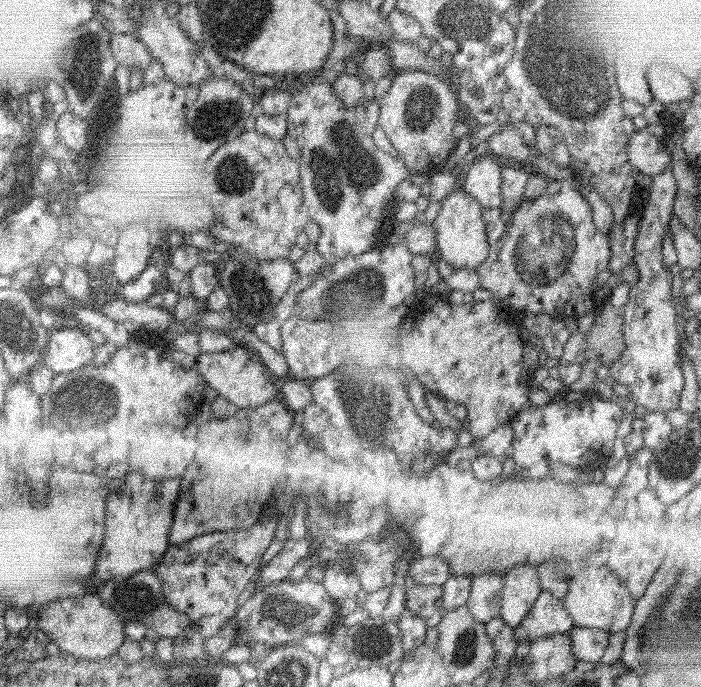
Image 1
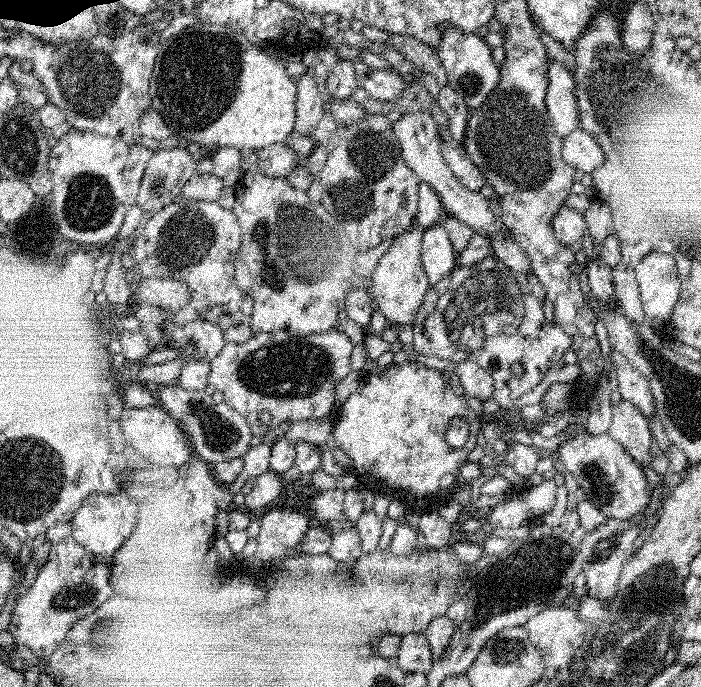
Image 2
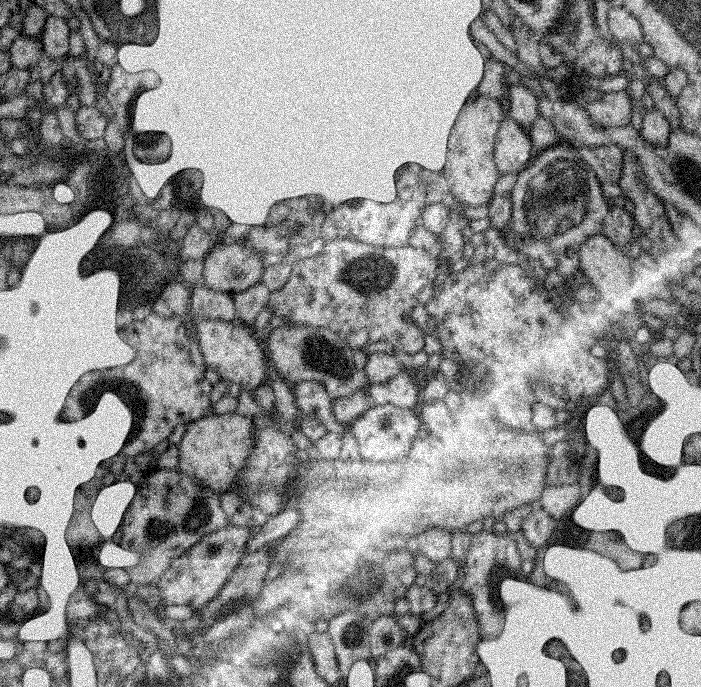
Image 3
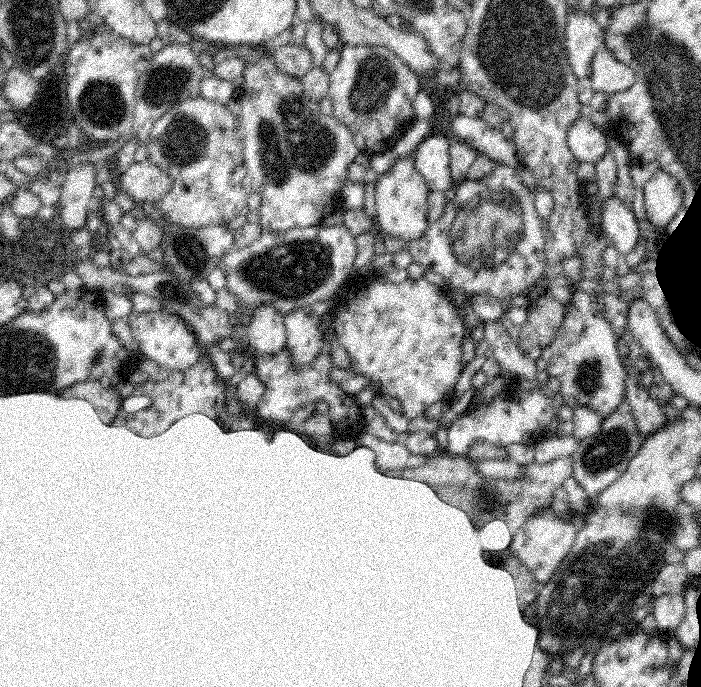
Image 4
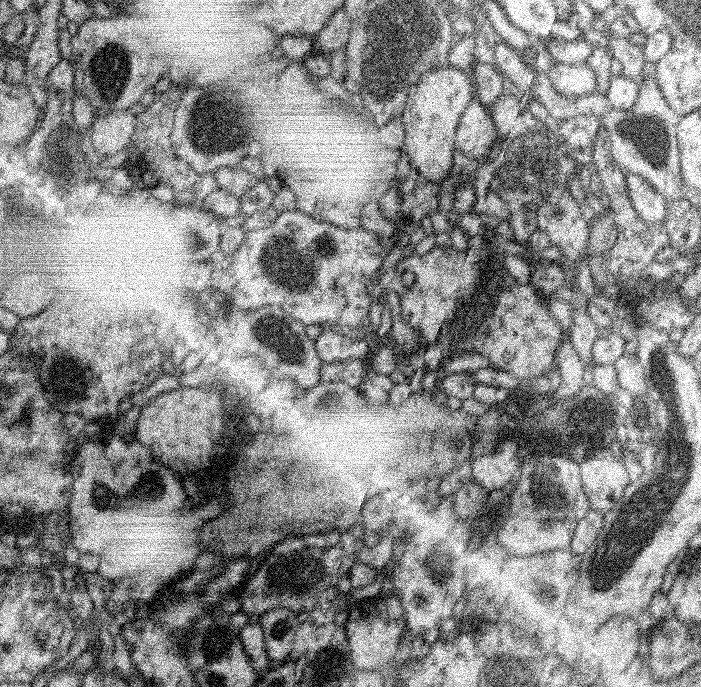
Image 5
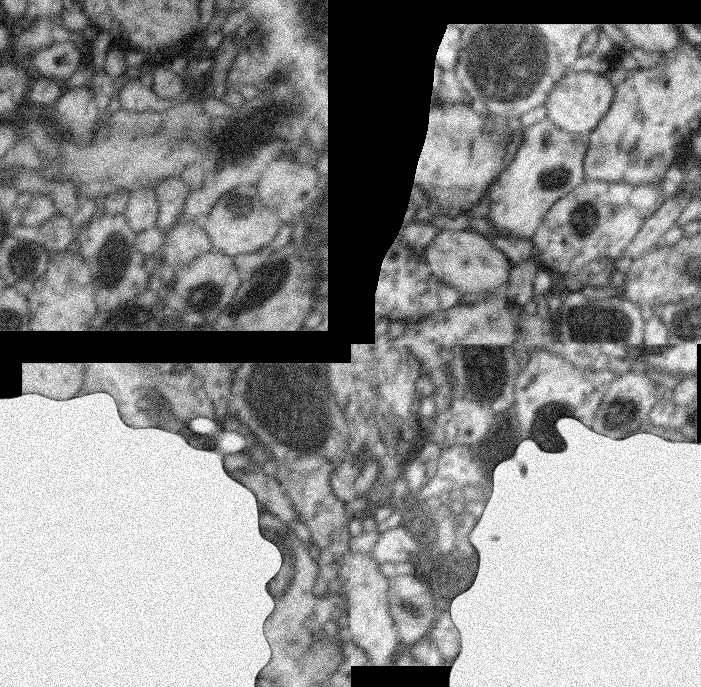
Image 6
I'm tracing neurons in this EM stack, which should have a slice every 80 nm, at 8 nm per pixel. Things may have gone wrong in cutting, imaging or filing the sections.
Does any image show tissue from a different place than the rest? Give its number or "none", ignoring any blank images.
none

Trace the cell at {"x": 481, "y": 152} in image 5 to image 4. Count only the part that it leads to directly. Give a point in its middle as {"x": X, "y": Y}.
{"x": 432, "y": 160}

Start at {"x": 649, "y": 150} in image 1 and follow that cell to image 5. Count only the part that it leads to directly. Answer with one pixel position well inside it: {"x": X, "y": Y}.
{"x": 578, "y": 81}

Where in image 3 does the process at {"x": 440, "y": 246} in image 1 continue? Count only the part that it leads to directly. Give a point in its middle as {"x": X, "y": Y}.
{"x": 468, "y": 141}

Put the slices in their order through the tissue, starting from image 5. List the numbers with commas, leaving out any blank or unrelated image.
5, 3, 2, 6, 4, 1

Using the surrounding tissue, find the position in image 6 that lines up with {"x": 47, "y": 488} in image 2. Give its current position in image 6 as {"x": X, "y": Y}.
{"x": 531, "y": 68}

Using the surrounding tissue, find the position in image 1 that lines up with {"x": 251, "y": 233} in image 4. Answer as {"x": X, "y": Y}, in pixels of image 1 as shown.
{"x": 310, "y": 263}

